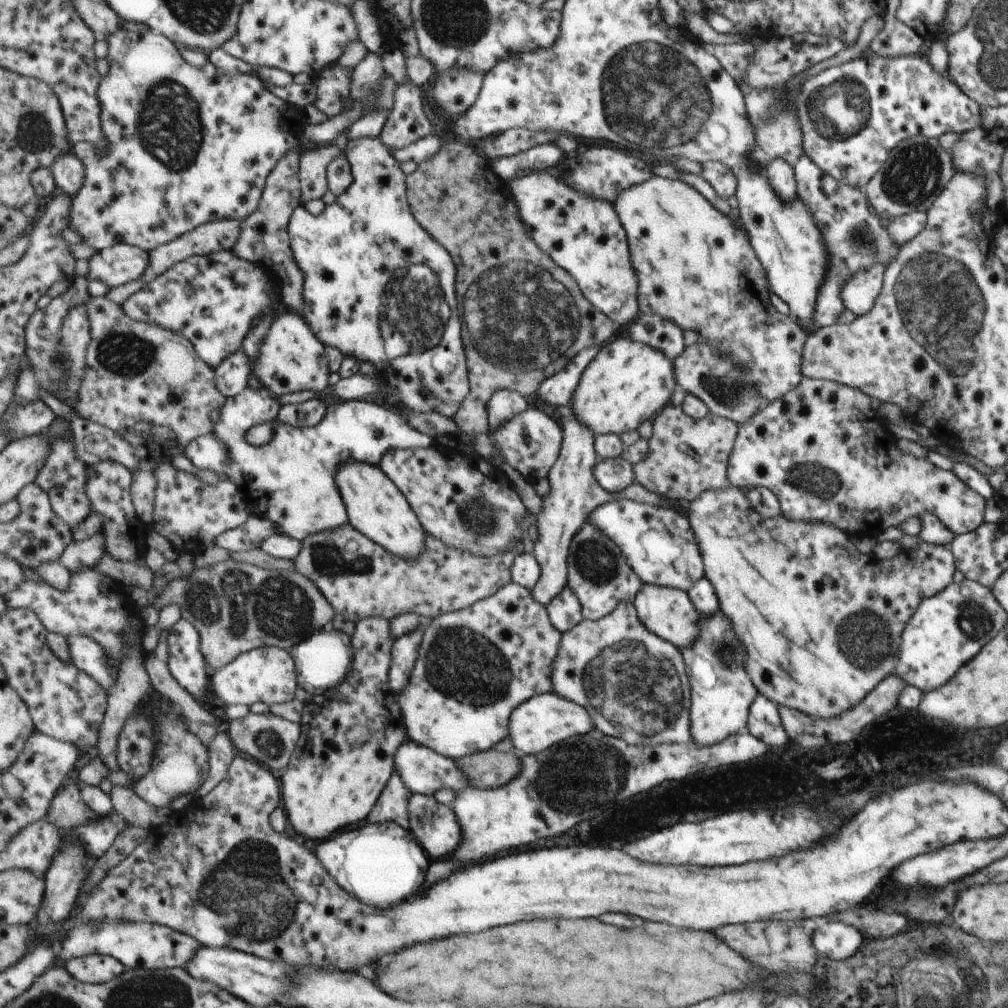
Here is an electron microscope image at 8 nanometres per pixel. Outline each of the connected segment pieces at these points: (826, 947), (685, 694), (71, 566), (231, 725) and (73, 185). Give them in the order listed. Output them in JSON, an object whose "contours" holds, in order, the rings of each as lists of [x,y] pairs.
{"contours":[[[[825,922],[811,938],[819,955],[825,954],[827,958],[837,961],[853,956],[864,939],[855,927],[842,922]]],[[[623,603],[599,620],[583,620],[562,634],[562,645],[554,662],[553,692],[587,707],[599,732],[624,739],[629,745],[693,744],[690,734],[690,683],[678,647],[647,630],[631,603]]],[[[103,532],[87,540],[75,541],[65,549],[59,561],[70,570],[71,574],[95,569],[107,553],[105,542],[106,536]]],[[[249,713],[243,718],[229,721],[224,725],[230,734],[234,746],[243,754],[255,761],[263,762],[273,770],[285,771],[293,758],[293,753],[297,748],[299,739],[303,734],[301,724],[291,722],[272,713],[254,714]]],[[[69,154],[60,159],[52,166],[52,173],[57,186],[63,194],[74,197],[85,184],[86,170],[83,161],[75,154]]]]}

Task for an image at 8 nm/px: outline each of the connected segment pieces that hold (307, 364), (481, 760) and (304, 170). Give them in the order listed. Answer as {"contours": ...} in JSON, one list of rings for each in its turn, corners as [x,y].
{"contours":[[[[288,309],[280,311],[263,341],[259,358],[253,364],[253,371],[264,384],[263,388],[269,389],[277,397],[303,391],[327,392],[327,352],[324,342],[322,339],[317,340],[317,334],[313,334],[313,331],[301,316],[297,316],[297,312]]],[[[494,748],[453,760],[469,775],[469,785],[482,789],[505,786],[520,773],[522,767],[520,756]]],[[[334,143],[311,146],[303,151],[300,157],[298,177],[302,198],[305,202],[323,198],[327,194],[327,191],[330,190],[329,165],[341,154],[339,146]]]]}

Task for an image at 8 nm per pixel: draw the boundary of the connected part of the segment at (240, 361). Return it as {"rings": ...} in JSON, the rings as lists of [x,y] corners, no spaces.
{"rings":[[[244,350],[232,354],[216,368],[219,390],[229,397],[241,394],[249,386],[252,364]]]}

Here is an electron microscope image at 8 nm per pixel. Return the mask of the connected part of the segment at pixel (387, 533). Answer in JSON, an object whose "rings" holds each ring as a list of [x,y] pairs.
{"rings":[[[351,461],[338,470],[337,482],[351,524],[371,540],[400,557],[414,559],[426,550],[426,530],[403,491],[379,465]]]}

